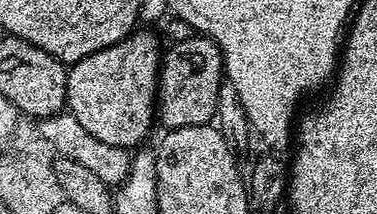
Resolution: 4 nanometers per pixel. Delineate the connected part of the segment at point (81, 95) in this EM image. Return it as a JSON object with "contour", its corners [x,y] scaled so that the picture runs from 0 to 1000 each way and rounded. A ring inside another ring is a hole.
{"contour":[[[353,145],[353,150],[342,154],[340,168],[332,173],[329,187],[313,196],[310,210],[294,210],[292,220],[281,220],[271,238],[260,238],[249,257],[239,257],[228,276],[218,276],[215,285],[204,285],[204,290],[199,290],[199,299],[194,299],[188,308],[188,318],[180,322],[180,467],[175,477],[178,523],[191,528],[196,537],[196,556],[207,556],[207,575],[218,575],[218,593],[228,593],[228,612],[239,612],[239,631],[249,631],[249,650],[260,650],[271,668],[292,668],[302,687],[324,687],[326,696],[337,696],[337,701],[347,701],[353,692],[350,678],[361,678],[358,687],[371,687],[371,682],[379,682],[385,673],[385,664],[390,664],[382,654],[390,650],[393,617],[398,617],[403,603],[403,565],[406,565],[406,584],[408,584],[408,551],[416,542],[416,528],[419,528],[419,402],[424,388],[424,304],[430,290],[430,210],[427,210],[427,229],[424,229],[424,192],[419,178],[411,173],[408,159],[403,159],[403,154],[371,154],[371,150],[374,145]]]}

